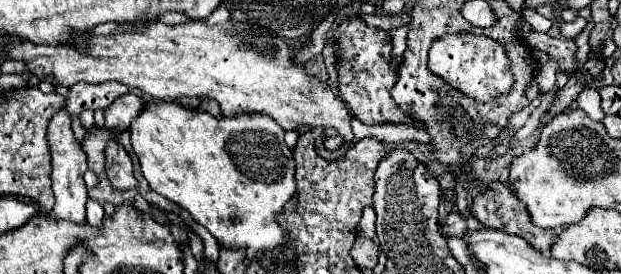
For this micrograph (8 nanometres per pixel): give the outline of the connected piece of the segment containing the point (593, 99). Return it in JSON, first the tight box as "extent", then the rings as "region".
{"extent":[575,87,605,121],"region":[[[585,87],[577,97],[575,97],[575,107],[581,107],[591,119],[597,119],[597,121],[601,121],[603,117],[605,117],[605,113],[603,113],[603,109],[599,107],[601,103],[599,103],[599,93],[597,93],[597,89],[593,89],[593,87]]]}

